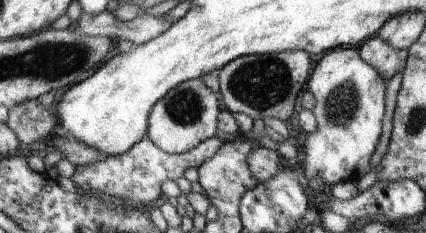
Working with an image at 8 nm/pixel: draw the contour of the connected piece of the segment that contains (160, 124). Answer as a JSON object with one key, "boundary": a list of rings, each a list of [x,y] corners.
{"boundary":[[[190,79],[172,91],[168,91],[152,107],[150,126],[147,128],[148,140],[168,154],[186,154],[216,134],[216,118],[219,118],[220,95],[210,90],[202,80]]]}

